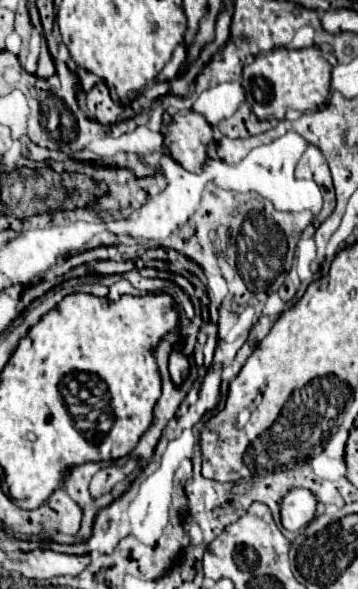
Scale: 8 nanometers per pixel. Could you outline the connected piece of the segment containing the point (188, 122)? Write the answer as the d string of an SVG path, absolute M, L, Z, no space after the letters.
M194 111L176 115L176 121L166 125L164 143L174 161L186 171L202 173L202 165L208 159L208 145L214 141L212 125Z

